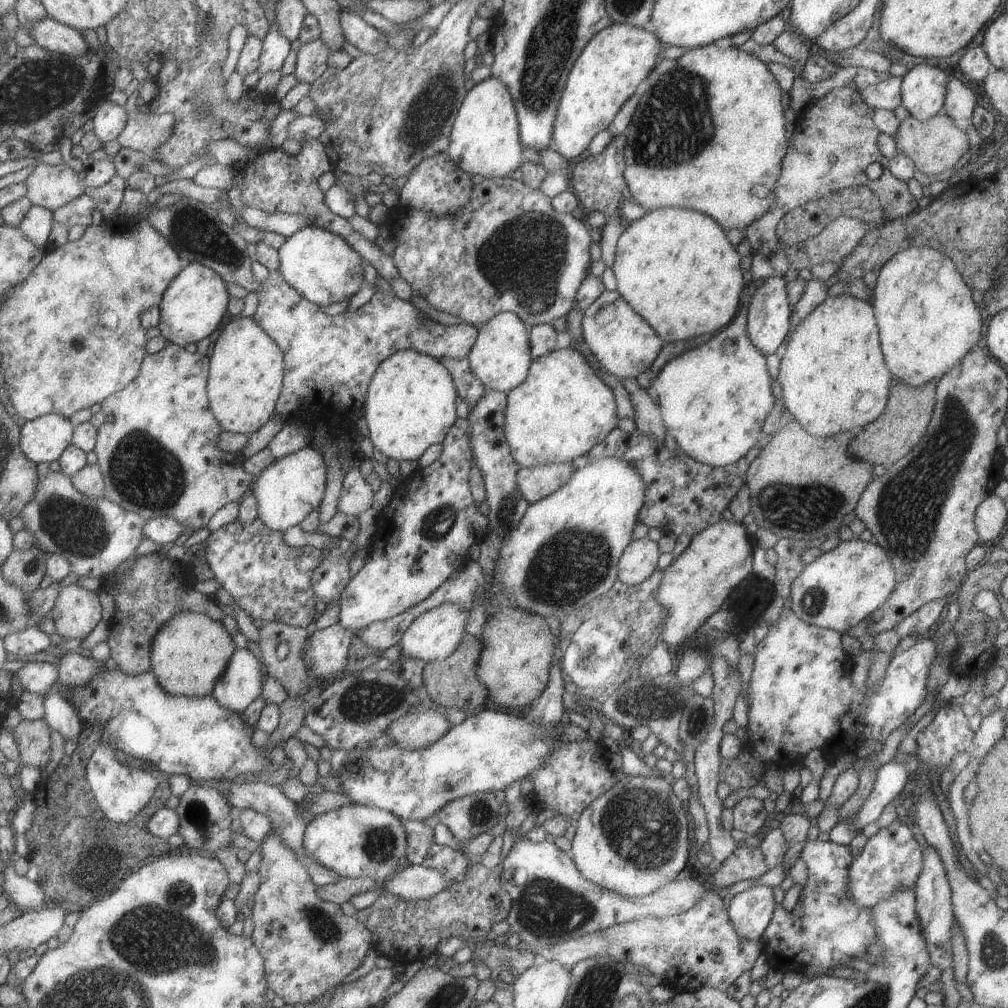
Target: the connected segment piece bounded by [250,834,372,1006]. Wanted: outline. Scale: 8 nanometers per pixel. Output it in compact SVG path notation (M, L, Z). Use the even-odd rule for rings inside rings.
M273 834L265 836L259 848L262 855L259 867L260 884L252 898L254 926L250 938L263 958L267 989L281 997L284 1005L301 1006L317 1001L343 983L362 964L371 948L370 931L353 915L343 914L339 905L323 901L316 893L316 886L308 878L304 867L294 858L293 852Z

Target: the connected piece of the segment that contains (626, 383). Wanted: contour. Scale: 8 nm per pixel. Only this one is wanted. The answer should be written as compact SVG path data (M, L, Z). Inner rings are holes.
M635 377L621 379L623 389L629 394L634 409L634 422L640 434L663 442L666 429L660 418L657 404L649 398L646 390L639 388Z

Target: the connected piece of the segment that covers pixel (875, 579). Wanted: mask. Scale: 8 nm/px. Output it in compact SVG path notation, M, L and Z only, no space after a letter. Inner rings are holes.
M852 538L839 542L835 549L823 553L814 562L804 566L804 570L791 582L790 610L799 621L842 634L863 618L871 616L889 597L894 585L894 571L885 552L874 542Z

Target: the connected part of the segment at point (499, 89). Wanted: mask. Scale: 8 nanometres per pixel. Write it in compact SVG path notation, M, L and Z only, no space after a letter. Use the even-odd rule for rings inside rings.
M490 76L466 92L453 122L444 156L463 173L499 179L508 177L523 163L521 146L512 99L504 85Z

